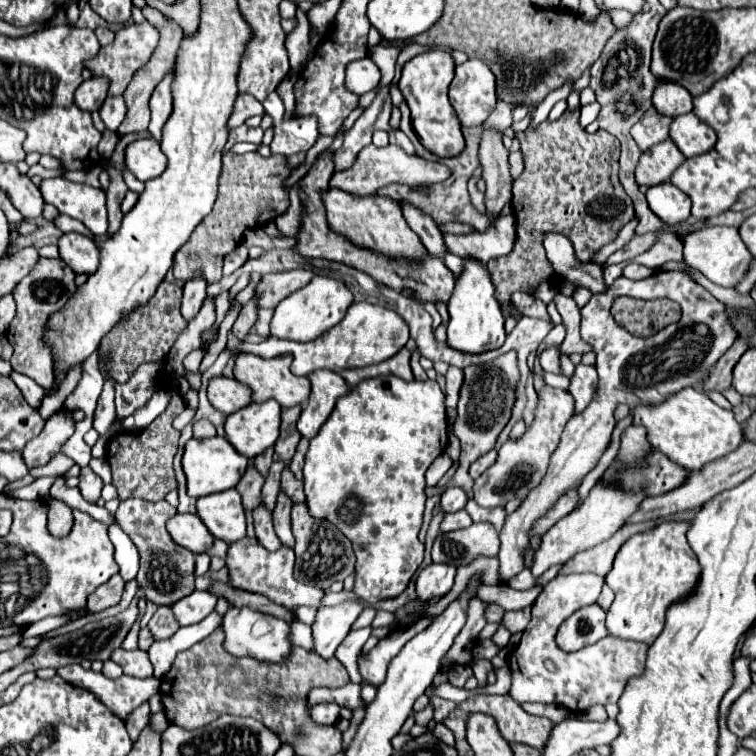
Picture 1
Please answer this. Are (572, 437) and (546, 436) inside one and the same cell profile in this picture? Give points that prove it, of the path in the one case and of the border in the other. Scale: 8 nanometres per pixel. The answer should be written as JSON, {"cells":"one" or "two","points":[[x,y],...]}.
{"cells":"two","points":[[545,476],[551,456],[557,449],[558,443],[560,443],[563,430],[567,422],[575,414]]}

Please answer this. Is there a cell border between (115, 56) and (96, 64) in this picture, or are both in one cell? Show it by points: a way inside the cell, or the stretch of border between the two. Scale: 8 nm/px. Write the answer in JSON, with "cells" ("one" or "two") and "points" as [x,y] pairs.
{"cells":"one","points":[[108,60]]}

